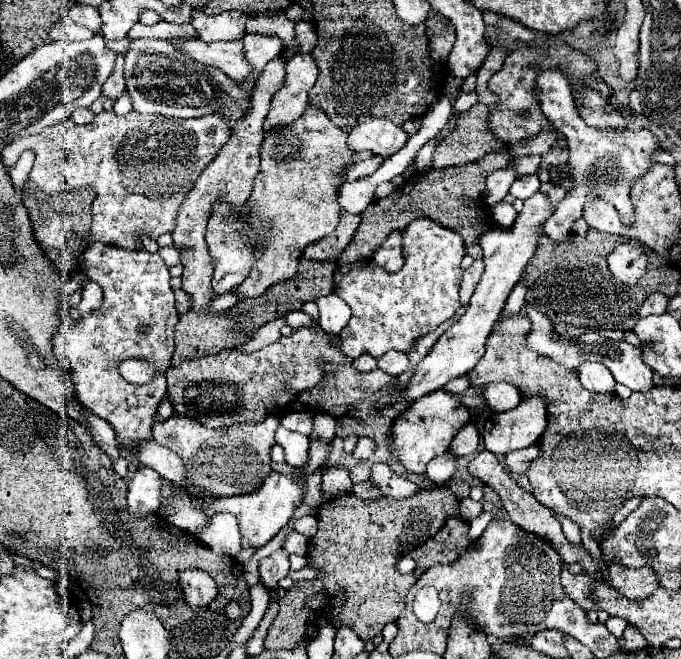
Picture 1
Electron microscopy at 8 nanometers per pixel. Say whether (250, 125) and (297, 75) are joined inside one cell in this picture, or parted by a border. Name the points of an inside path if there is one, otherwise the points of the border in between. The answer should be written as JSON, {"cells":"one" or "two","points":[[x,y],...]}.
{"cells":"two","points":[[265,136],[263,136],[263,124],[267,119],[266,115],[269,113],[274,93],[279,91],[284,84],[287,73],[286,59]]}

